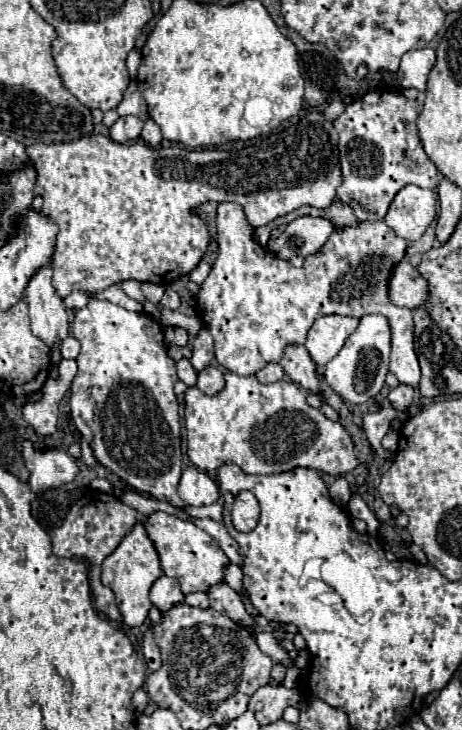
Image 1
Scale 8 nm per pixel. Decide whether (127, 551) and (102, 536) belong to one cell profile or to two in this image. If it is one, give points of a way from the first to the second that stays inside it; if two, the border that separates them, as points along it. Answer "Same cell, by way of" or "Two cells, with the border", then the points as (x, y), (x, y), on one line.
Two cells, with the border (118, 605), (116, 604), (112, 589), (102, 584), (101, 565), (106, 556), (109, 556), (120, 545), (124, 536), (127, 536), (138, 522), (143, 521)

